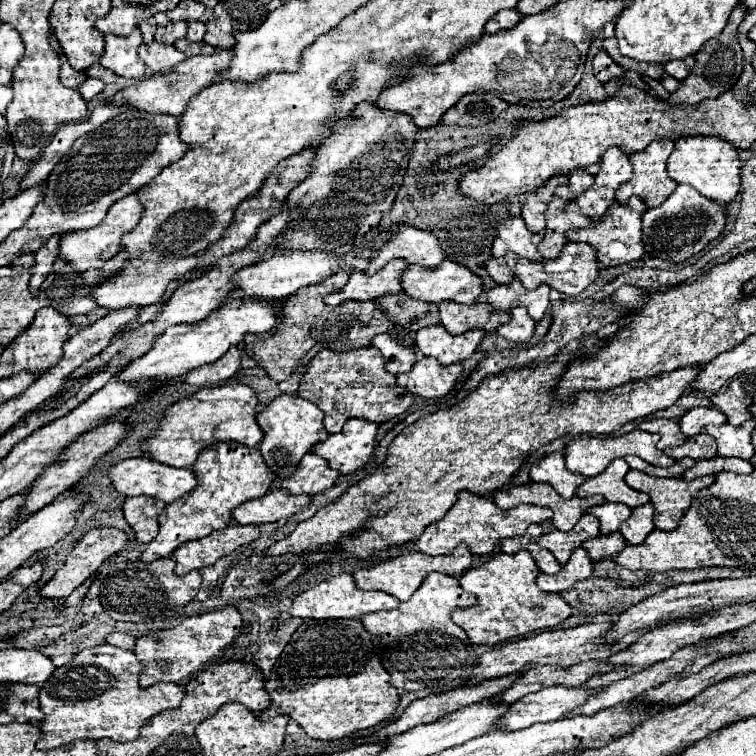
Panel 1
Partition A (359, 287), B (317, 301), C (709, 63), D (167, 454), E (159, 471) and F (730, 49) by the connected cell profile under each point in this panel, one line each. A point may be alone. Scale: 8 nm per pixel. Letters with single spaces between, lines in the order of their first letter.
A
B
C F
D
E

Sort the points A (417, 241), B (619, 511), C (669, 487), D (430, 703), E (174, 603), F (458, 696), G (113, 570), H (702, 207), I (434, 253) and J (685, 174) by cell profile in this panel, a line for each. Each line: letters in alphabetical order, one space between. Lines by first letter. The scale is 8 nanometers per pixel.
A I
B
C
D F
E G
H
J

